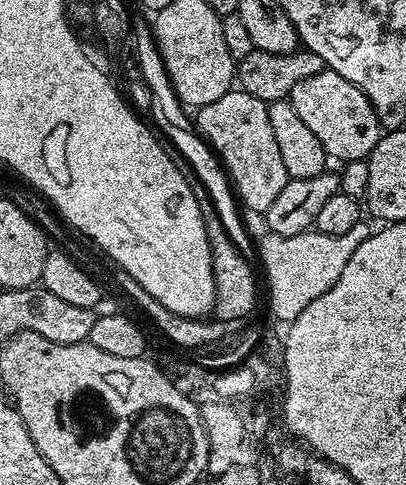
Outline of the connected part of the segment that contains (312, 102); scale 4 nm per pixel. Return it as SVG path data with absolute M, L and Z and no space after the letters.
M325 69L315 76L300 80L293 86L289 95L292 109L304 120L304 125L312 129L312 134L324 145L331 160L366 159L378 140L384 134L384 128L378 122L378 114L368 97L352 81L344 81L340 73Z

